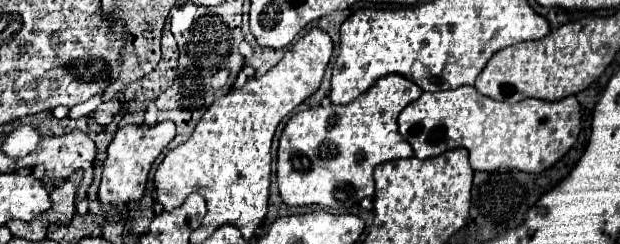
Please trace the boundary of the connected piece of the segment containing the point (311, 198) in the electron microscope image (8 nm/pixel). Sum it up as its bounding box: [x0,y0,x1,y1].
[277,73,421,209]

